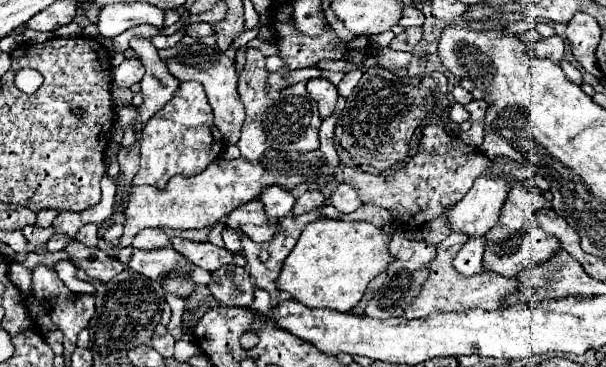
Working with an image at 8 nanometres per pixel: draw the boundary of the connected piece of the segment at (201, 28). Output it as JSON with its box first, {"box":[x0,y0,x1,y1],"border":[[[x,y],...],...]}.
{"box":[186,23,214,37],"border":[[[192,23],[186,27],[186,35],[190,37],[206,37],[206,35],[214,35],[214,29],[210,23]]]}

